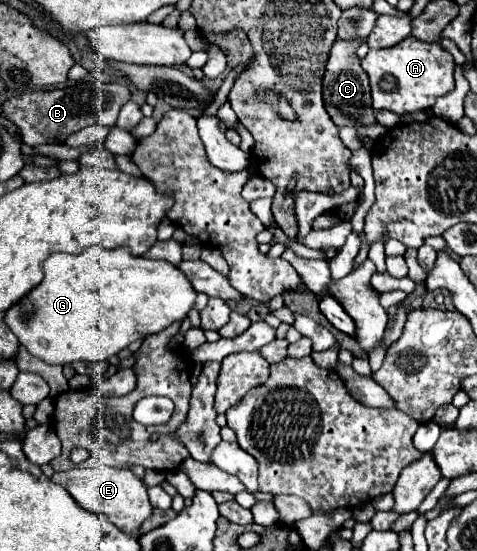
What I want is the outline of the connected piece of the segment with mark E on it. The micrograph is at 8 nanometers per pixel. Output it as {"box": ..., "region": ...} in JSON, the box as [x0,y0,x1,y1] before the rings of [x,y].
{"box":[52,467,152,535],"region":[[[74,467],[66,473],[54,473],[52,481],[60,483],[82,509],[106,517],[120,531],[124,531],[128,535],[138,535],[140,525],[152,515],[148,487],[130,469],[116,469],[116,467],[80,469],[80,467]]]}

